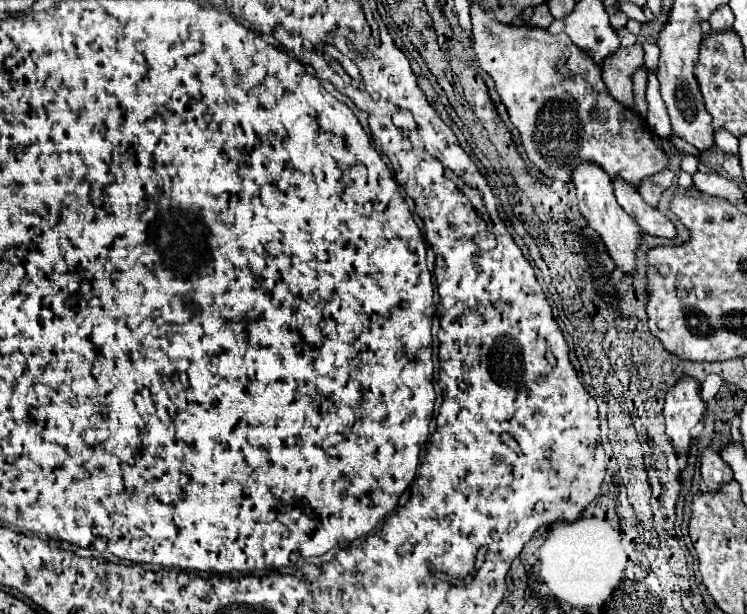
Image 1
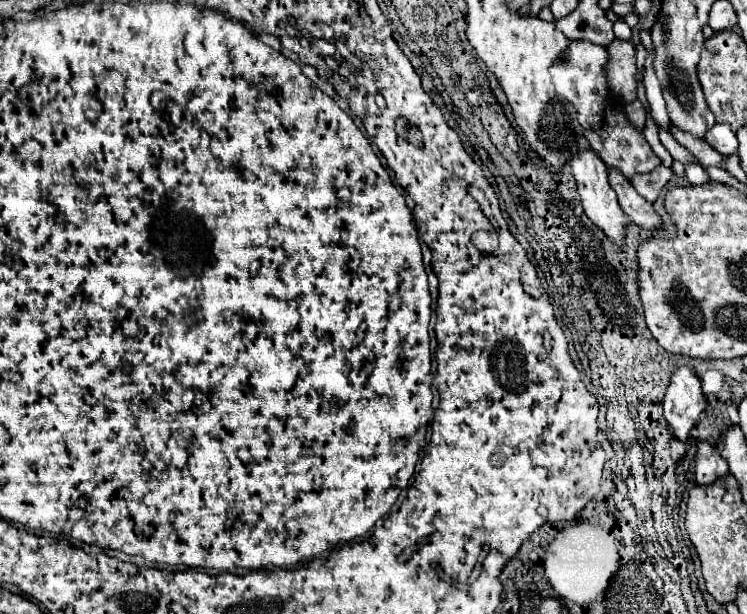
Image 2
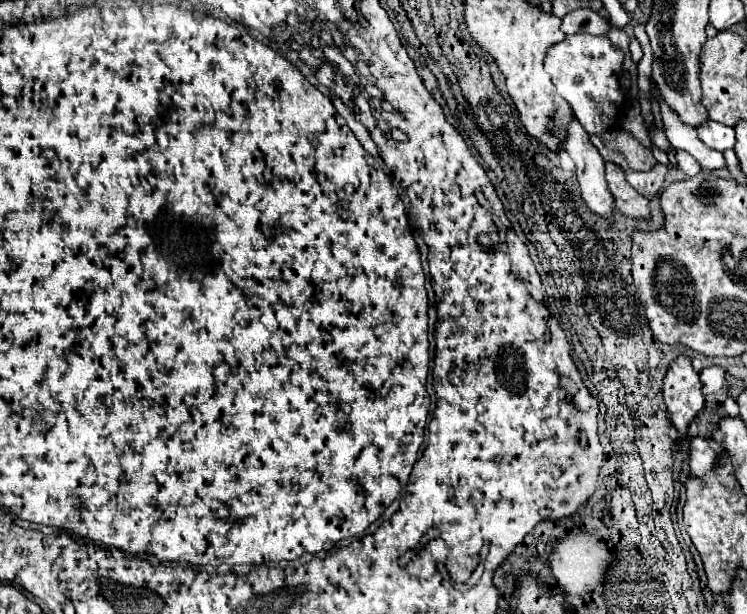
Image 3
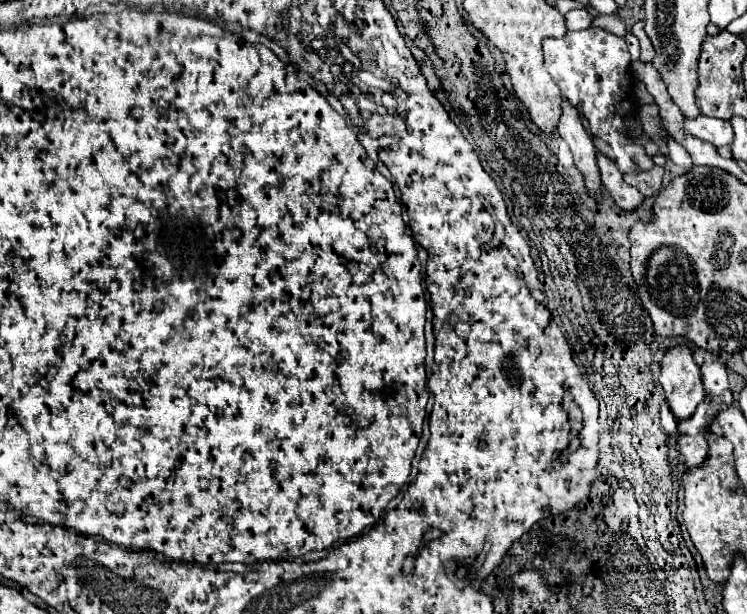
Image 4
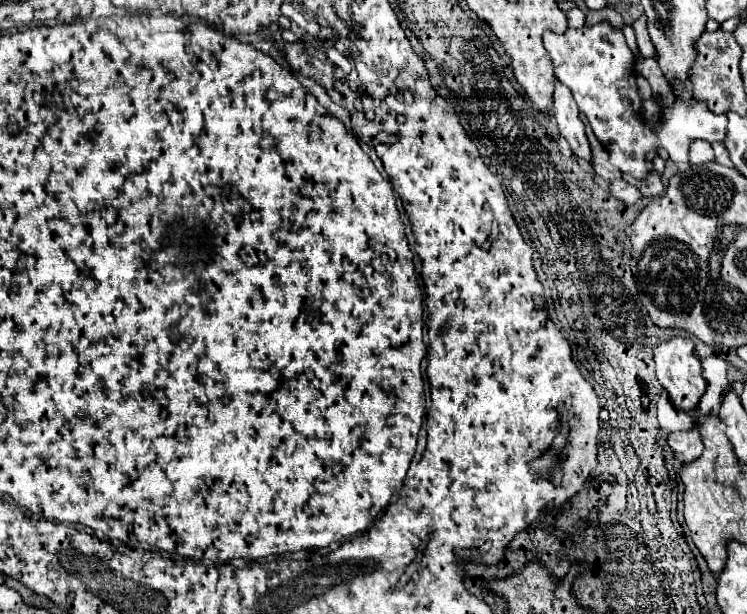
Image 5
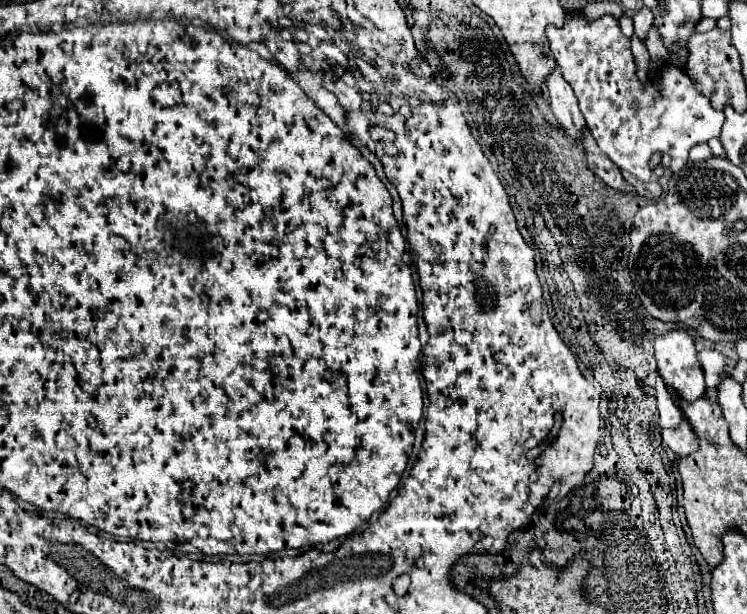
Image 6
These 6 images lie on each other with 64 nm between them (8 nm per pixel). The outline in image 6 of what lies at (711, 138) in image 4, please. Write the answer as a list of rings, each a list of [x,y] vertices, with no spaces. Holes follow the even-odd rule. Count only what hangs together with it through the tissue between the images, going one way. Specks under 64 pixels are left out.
[[[566,10],[566,22],[562,28],[548,26],[546,36],[550,40],[550,50],[556,58],[556,64],[562,68],[564,78],[574,88],[576,98],[580,102],[580,110],[586,118],[586,126],[592,132],[600,150],[620,168],[628,170],[642,182],[652,180],[650,172],[650,158],[654,152],[670,154],[672,160],[688,160],[688,152],[694,144],[708,142],[720,134],[724,124],[724,112],[712,108],[708,96],[696,90],[696,82],[688,78],[682,68],[676,66],[662,66],[656,78],[648,78],[640,82],[636,76],[636,62],[630,52],[630,38],[626,38],[620,30],[620,24],[614,16],[606,14],[598,20],[588,22],[582,10]]]

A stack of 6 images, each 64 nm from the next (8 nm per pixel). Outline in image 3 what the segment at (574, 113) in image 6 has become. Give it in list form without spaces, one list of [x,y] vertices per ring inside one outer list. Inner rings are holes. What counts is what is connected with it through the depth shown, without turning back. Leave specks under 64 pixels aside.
[[[572,118],[572,122],[568,124],[564,148],[576,164],[576,176],[584,202],[594,214],[612,220],[614,198],[604,180],[604,160],[590,142],[588,132],[578,124],[576,118]]]

